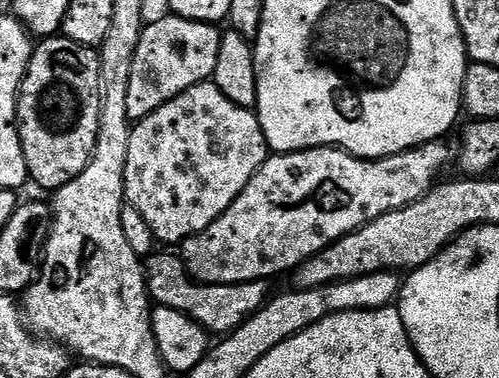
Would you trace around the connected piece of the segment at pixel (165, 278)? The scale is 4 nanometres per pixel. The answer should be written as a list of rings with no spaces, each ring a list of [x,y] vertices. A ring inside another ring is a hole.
[[[154,253],[148,256],[144,264],[145,281],[152,302],[158,307],[175,309],[183,313],[208,331],[210,336],[224,337],[235,329],[239,329],[271,298],[270,284],[264,279],[256,279],[250,283],[232,283],[219,285],[218,283],[198,283],[185,270],[185,263],[176,254],[160,255]]]

